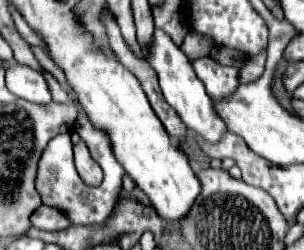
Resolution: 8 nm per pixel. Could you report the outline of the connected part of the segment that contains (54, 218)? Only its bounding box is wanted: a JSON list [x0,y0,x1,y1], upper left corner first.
[30,206,70,230]

